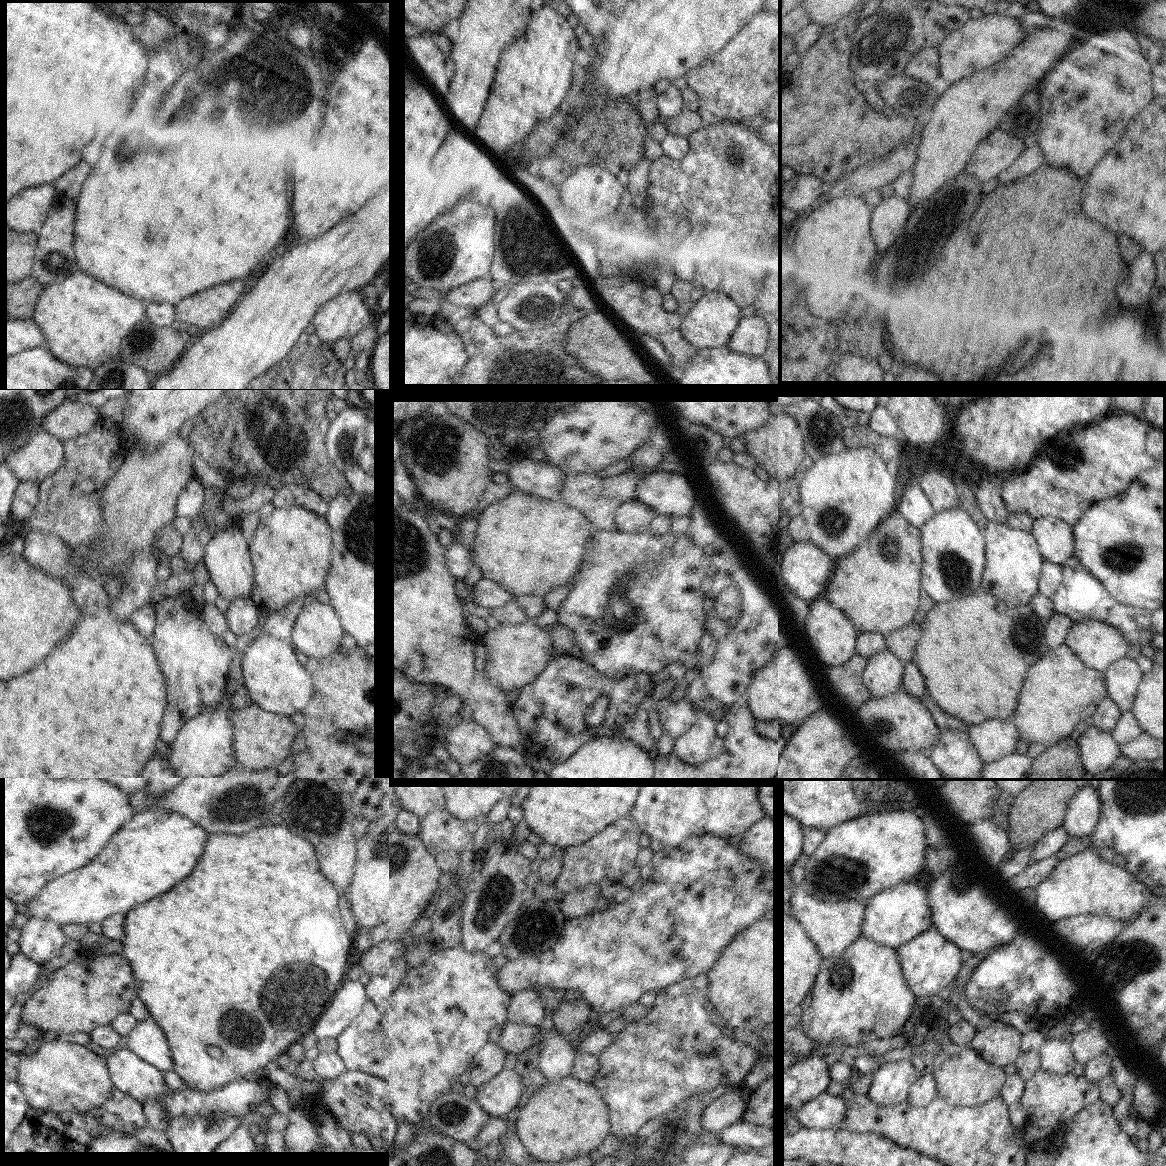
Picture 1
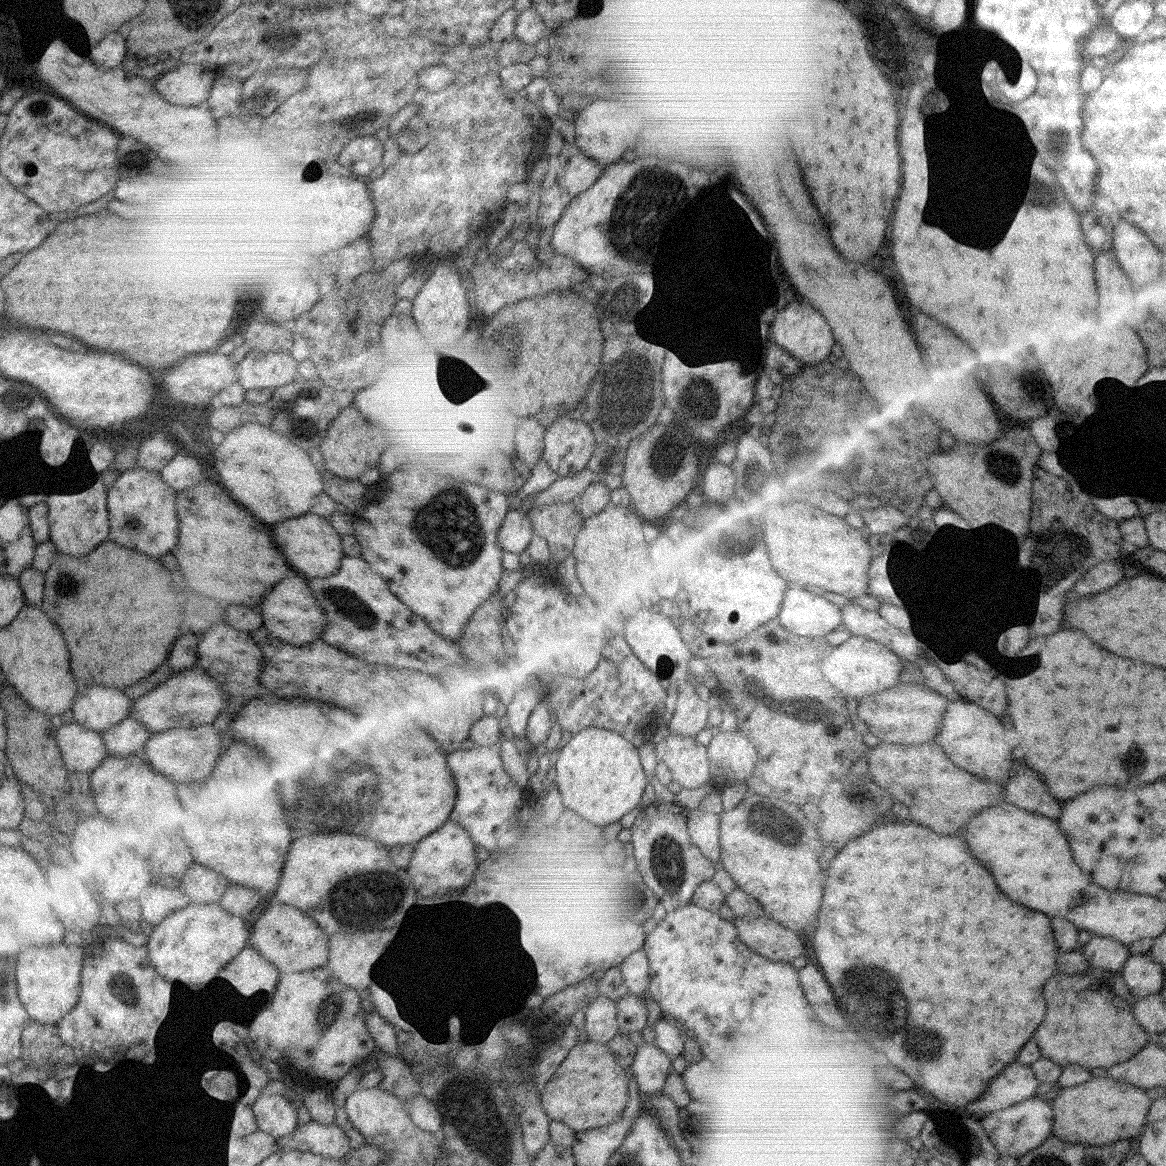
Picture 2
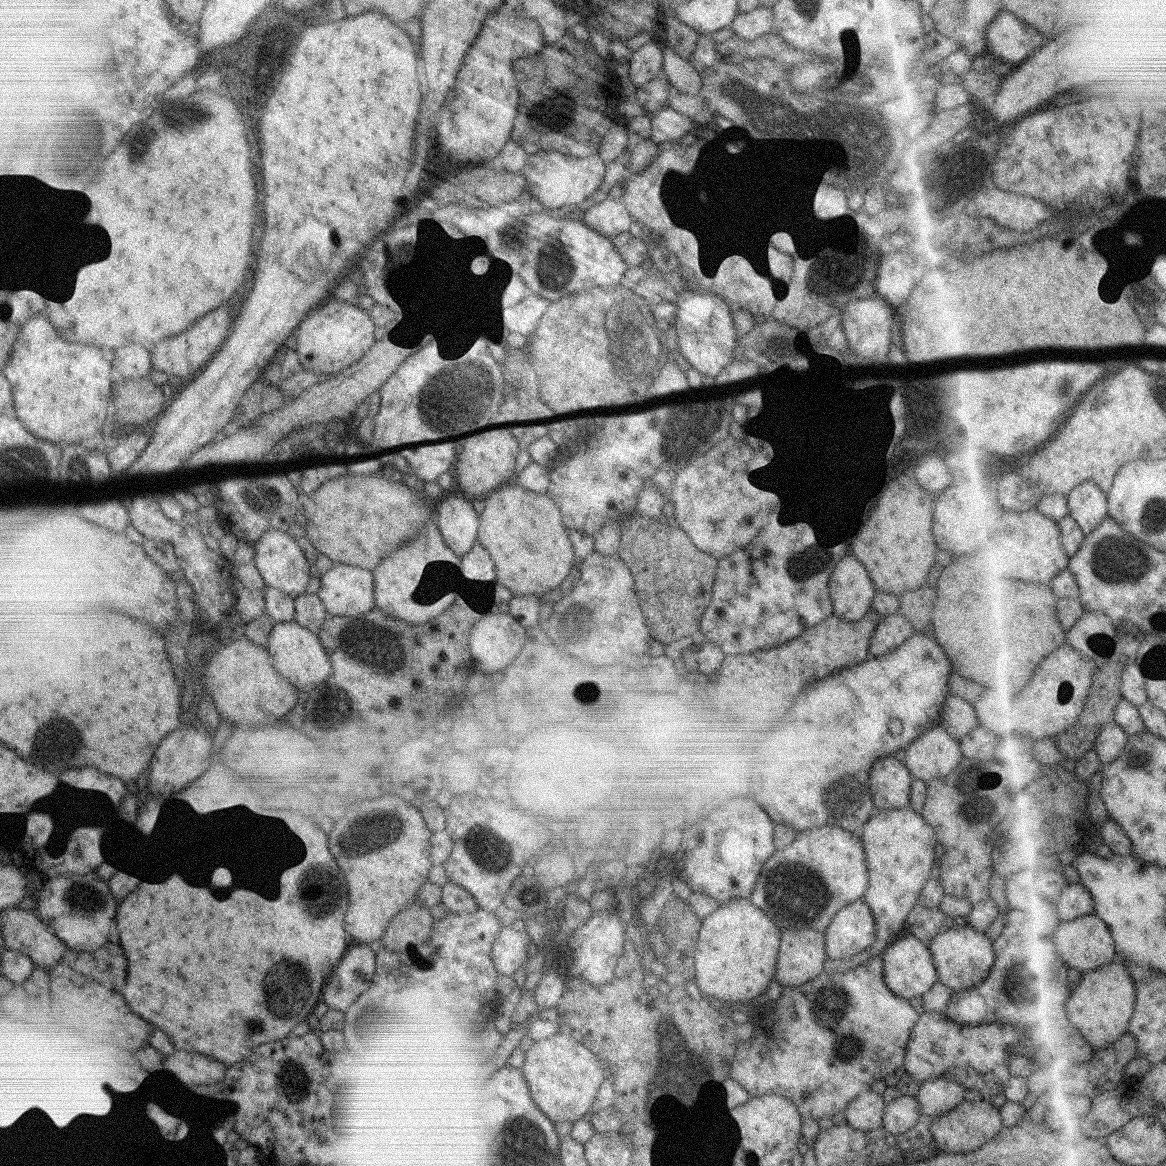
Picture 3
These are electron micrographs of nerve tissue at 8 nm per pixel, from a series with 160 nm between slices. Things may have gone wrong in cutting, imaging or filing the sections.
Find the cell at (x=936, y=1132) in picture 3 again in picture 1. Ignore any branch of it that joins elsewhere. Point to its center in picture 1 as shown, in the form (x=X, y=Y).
(x=963, y=1080)

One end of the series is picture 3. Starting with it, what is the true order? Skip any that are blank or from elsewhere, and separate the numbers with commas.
3, 2, 1

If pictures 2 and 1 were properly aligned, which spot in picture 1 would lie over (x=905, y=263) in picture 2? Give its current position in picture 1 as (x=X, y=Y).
(x=262, y=239)

